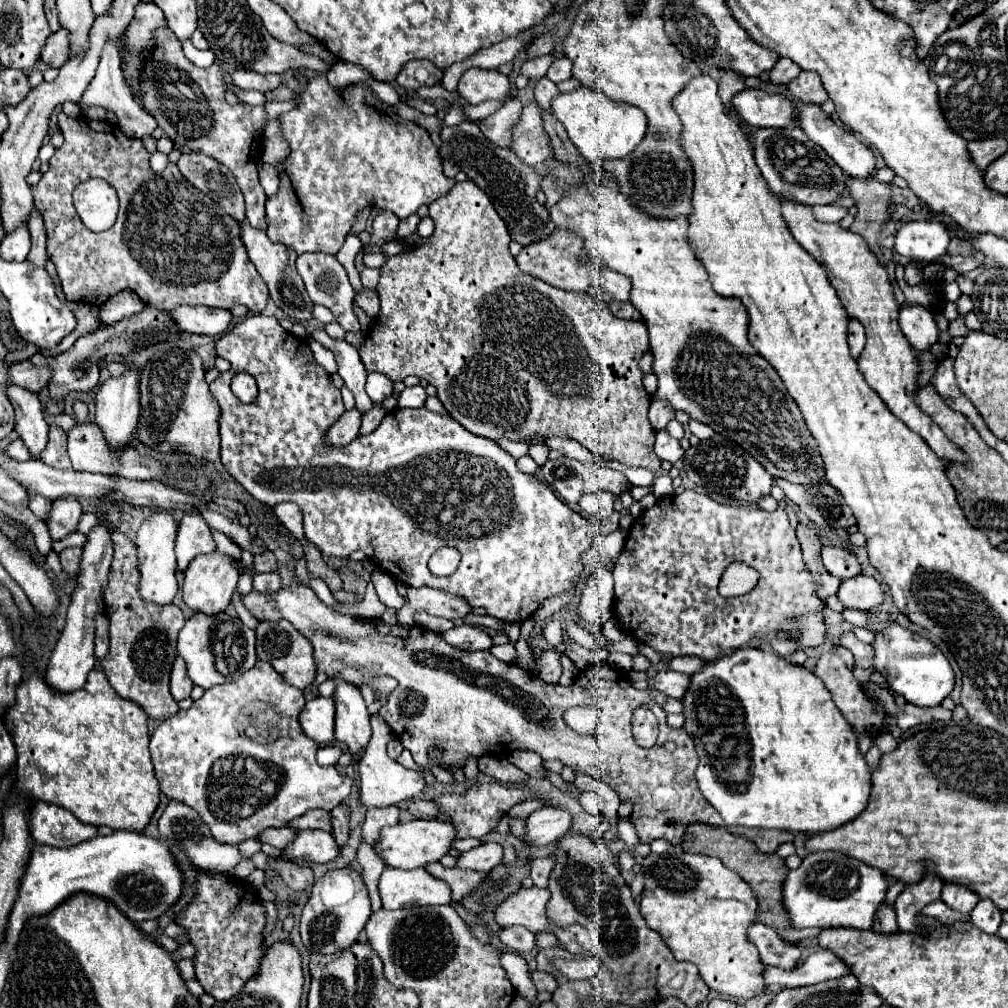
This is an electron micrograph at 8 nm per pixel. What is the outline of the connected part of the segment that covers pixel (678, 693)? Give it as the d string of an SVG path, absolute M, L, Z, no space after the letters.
M663 670L657 672L653 678L653 688L667 694L669 698L677 698L681 700L685 694L685 688L689 686L689 676L681 674L681 672L673 672L673 670Z

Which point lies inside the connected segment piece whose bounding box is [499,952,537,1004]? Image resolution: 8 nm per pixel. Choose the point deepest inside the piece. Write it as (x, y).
(514, 965)

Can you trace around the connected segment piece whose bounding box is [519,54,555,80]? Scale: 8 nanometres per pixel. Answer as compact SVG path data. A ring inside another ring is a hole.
M547 54L547 56L541 56L541 58L533 58L533 60L527 60L527 62L523 62L519 74L527 76L529 80L539 80L539 78L543 78L543 76L547 74L547 68L551 66L553 60L555 60L553 54Z

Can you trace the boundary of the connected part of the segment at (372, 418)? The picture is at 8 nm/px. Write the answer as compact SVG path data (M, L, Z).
M375 406L371 412L363 414L363 418L361 418L361 432L359 432L359 436L373 432L373 430L379 426L379 422L383 420L383 416L385 416L385 410L383 410L381 406Z

